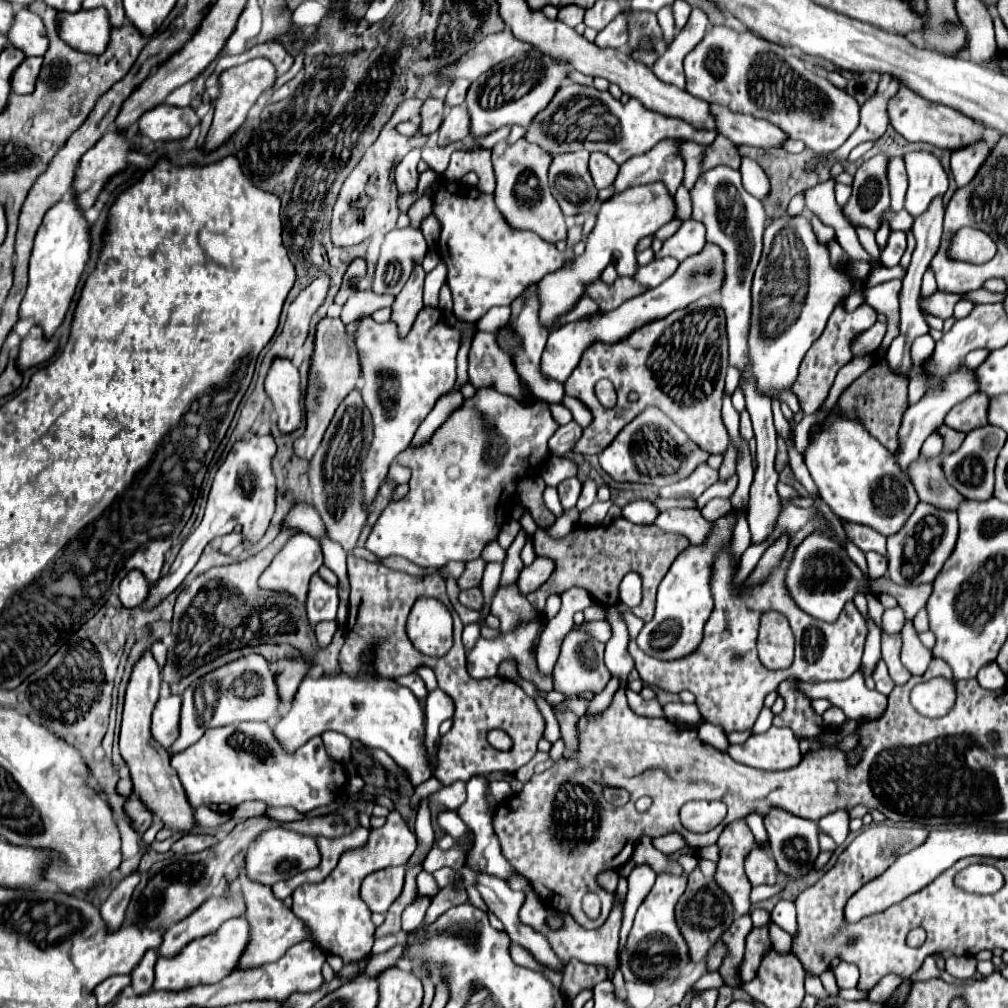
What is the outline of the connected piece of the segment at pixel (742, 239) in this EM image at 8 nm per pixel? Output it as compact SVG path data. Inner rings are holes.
M724 165L714 167L704 173L704 177L698 179L698 185L694 185L692 193L692 219L704 223L706 227L706 243L720 247L724 255L724 281L720 287L720 305L726 313L726 325L728 325L728 341L730 341L730 365L740 371L740 375L750 365L748 355L748 329L750 329L750 287L754 269L760 261L762 253L762 233L766 225L766 211L762 203L752 197L740 181L740 171L726 169Z

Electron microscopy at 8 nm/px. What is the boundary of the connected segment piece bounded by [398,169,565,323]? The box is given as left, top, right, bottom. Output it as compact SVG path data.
M426 169L420 175L418 191L402 195L398 205L400 211L406 213L408 207L422 197L424 189L434 185L434 215L442 225L438 253L448 265L448 285L454 295L454 315L458 321L478 323L488 309L496 305L512 305L530 283L540 281L546 273L554 273L564 265L564 253L558 251L554 243L540 239L532 231L510 229L496 209L494 195L486 195L476 187L460 183L446 181L438 185L436 177L438 175L432 169Z

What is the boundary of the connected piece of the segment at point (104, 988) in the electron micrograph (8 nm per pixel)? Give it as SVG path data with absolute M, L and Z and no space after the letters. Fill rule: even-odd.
M114 975L114 977L108 977L106 981L102 981L98 987L96 987L96 999L98 999L98 1005L100 1007L106 1007L110 1005L128 985L130 985L130 975Z

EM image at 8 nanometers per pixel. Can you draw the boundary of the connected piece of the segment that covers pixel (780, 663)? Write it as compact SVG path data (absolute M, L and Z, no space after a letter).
M766 611L760 617L760 647L758 657L766 669L784 669L794 659L794 635L788 619L782 613Z

